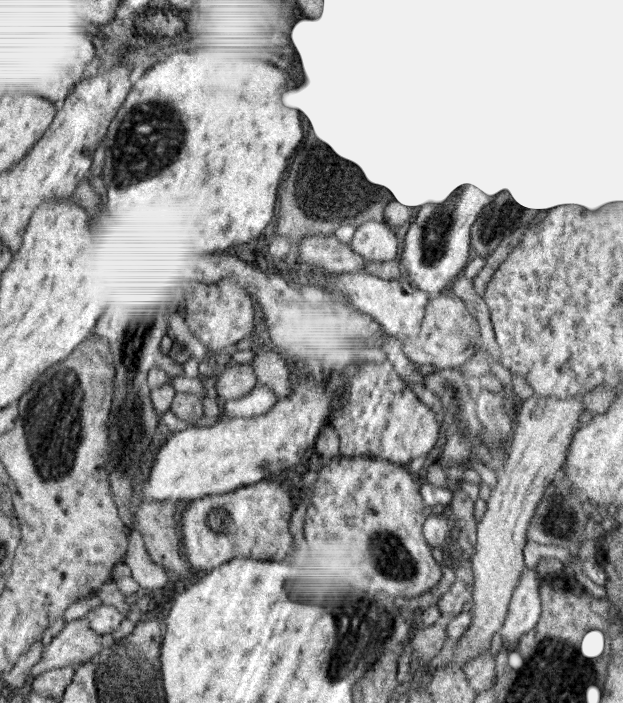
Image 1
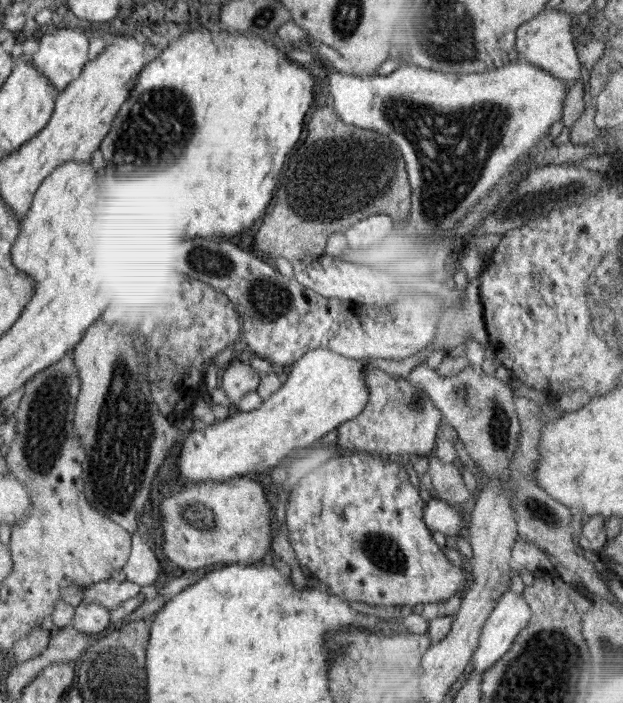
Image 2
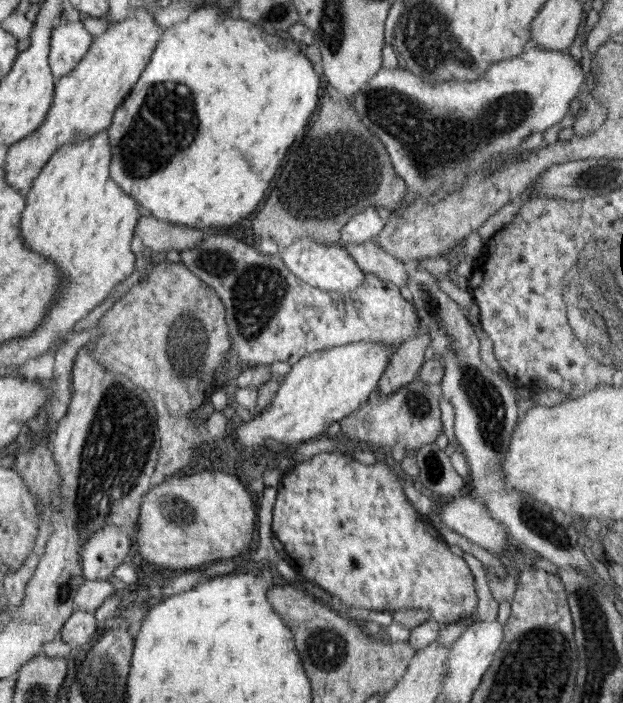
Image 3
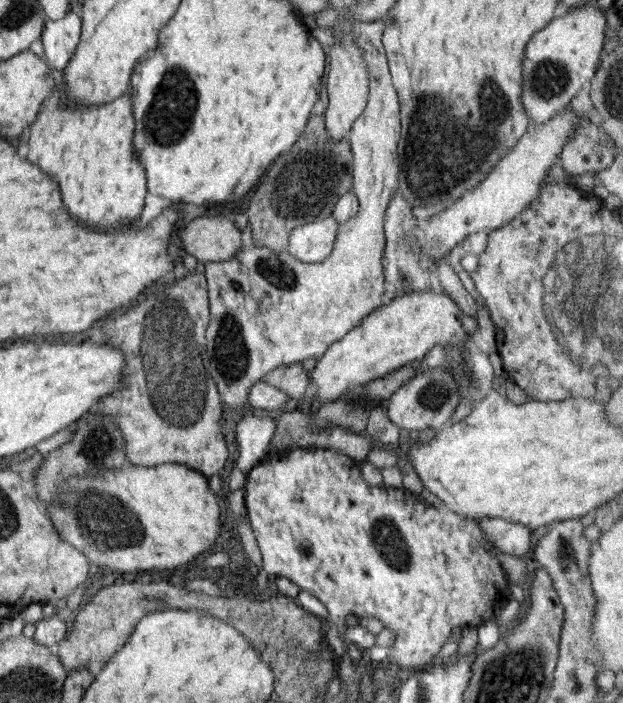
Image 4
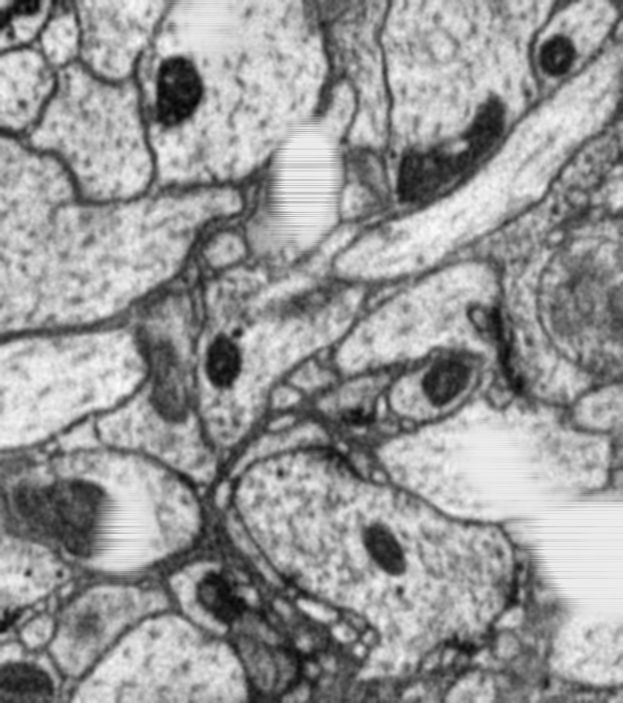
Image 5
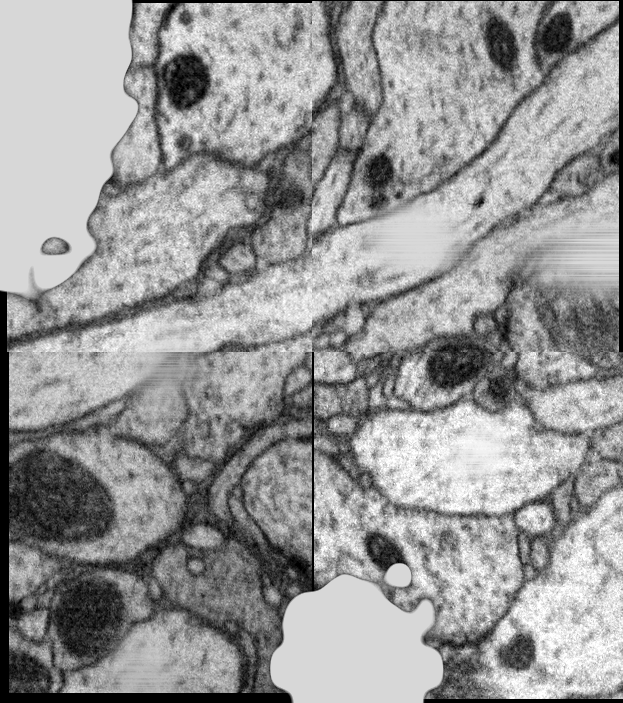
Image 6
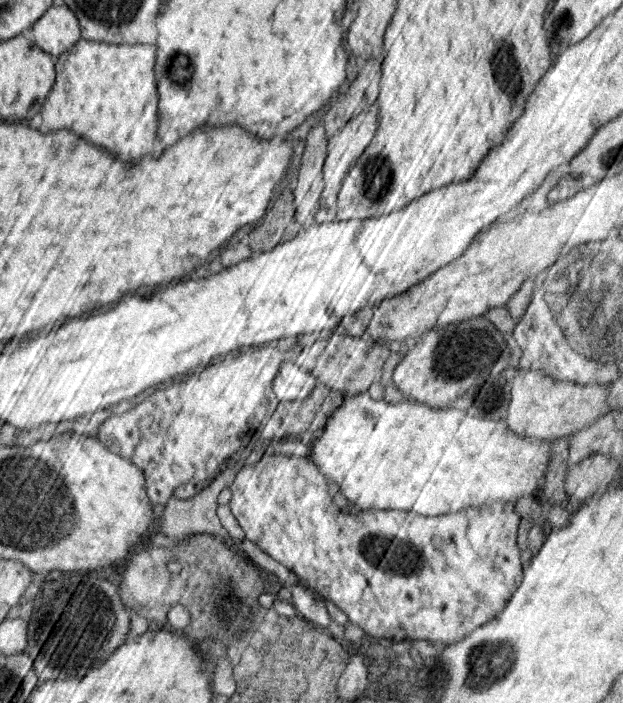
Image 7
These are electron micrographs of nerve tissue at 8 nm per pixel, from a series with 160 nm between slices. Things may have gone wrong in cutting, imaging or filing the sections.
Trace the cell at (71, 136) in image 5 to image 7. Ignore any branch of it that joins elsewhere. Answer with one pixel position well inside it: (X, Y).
(107, 93)

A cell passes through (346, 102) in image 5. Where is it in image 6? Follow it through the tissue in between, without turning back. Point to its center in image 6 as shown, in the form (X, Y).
(321, 141)

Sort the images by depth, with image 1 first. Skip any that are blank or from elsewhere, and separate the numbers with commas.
1, 2, 3, 4, 5, 6, 7

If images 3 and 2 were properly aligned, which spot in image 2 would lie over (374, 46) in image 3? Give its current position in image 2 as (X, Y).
(374, 46)

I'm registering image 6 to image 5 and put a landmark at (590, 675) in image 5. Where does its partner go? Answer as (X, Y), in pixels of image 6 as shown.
(592, 671)

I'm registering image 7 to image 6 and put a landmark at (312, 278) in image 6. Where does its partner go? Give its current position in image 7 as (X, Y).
(316, 278)

